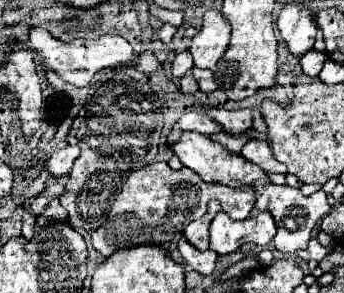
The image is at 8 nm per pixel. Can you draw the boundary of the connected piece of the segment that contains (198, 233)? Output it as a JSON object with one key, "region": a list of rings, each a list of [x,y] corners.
{"region":[[[210,201],[208,203],[208,211],[202,219],[196,219],[192,221],[186,229],[184,229],[184,237],[188,243],[192,243],[196,249],[200,251],[206,251],[208,249],[208,227],[210,227],[210,221],[214,219],[214,215],[218,213],[220,209],[220,203],[218,201]]]}

